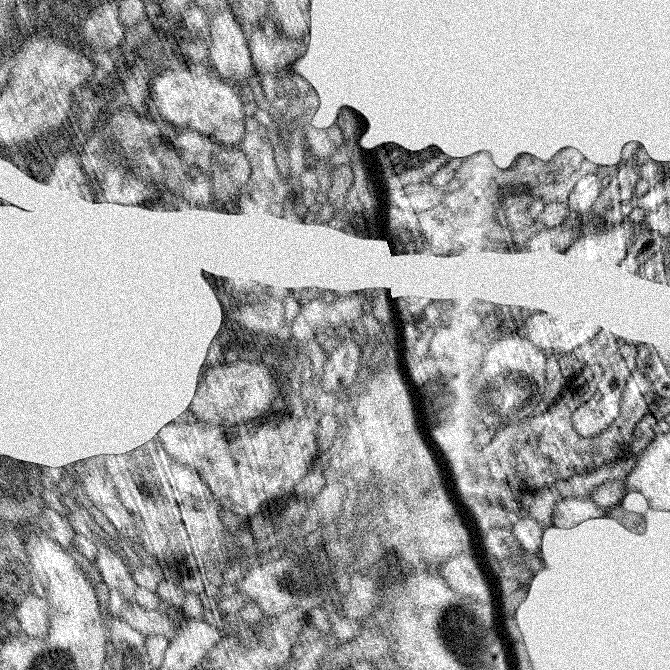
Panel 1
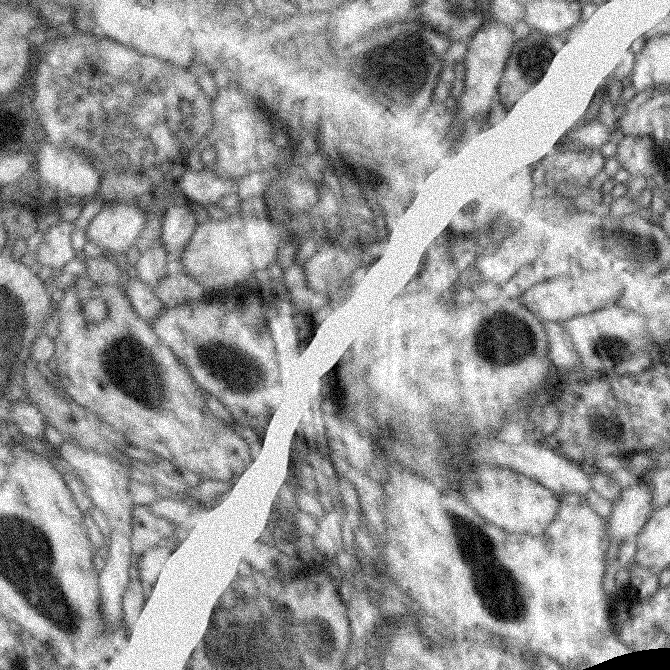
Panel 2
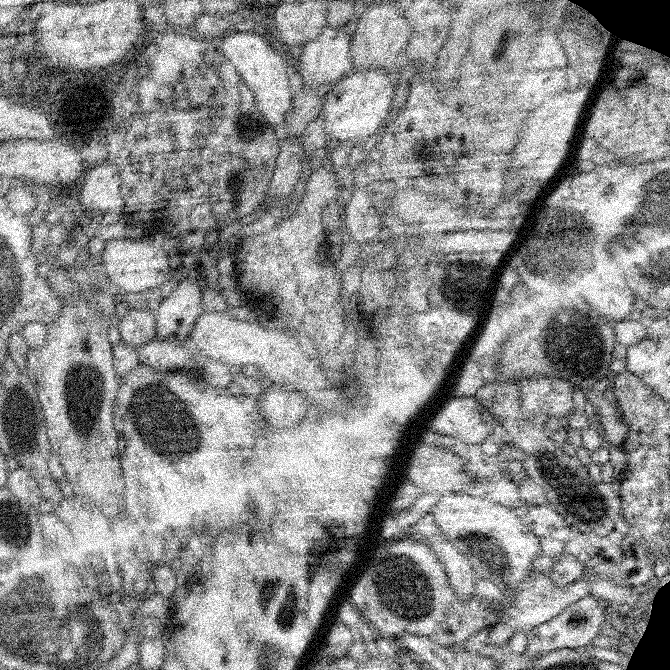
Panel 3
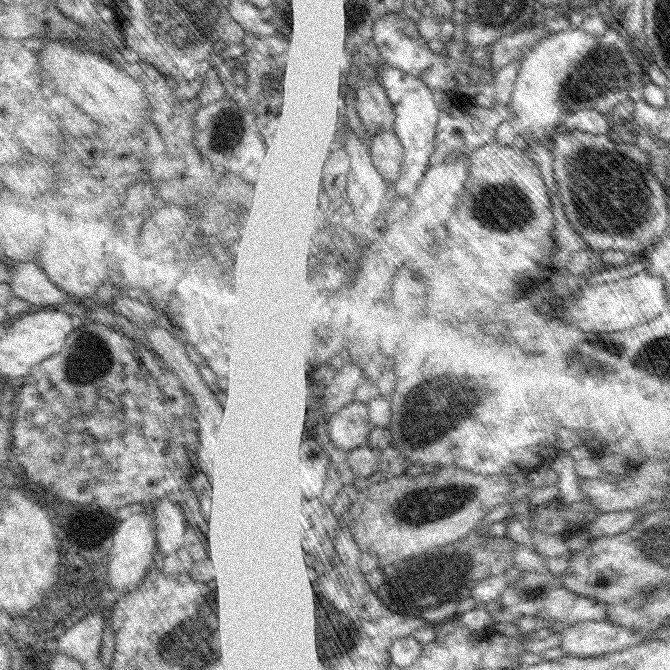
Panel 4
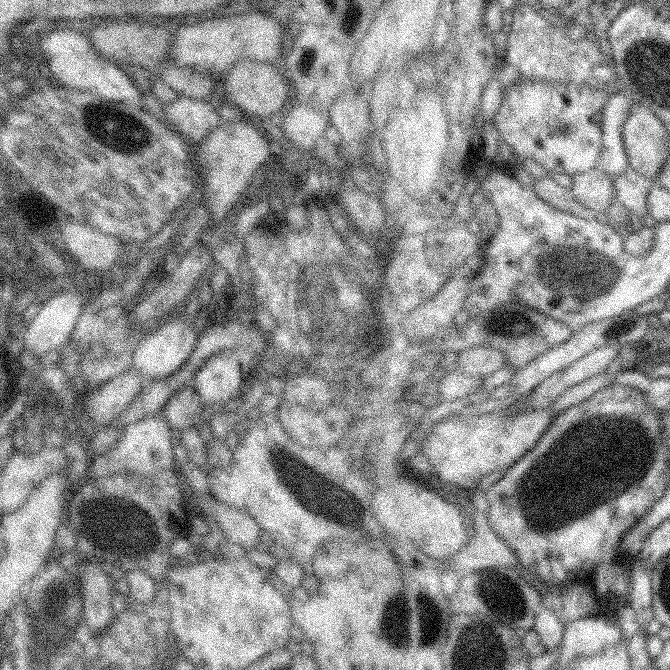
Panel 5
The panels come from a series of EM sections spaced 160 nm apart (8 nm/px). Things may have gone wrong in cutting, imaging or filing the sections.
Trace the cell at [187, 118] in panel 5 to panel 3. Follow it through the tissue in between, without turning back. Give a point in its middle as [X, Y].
[323, 61]

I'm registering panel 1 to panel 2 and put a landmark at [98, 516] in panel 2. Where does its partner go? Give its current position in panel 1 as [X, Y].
[124, 636]

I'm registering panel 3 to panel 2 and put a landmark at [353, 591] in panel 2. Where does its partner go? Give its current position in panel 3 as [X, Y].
[142, 620]

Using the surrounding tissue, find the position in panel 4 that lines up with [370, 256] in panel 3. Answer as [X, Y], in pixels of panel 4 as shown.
[182, 222]

